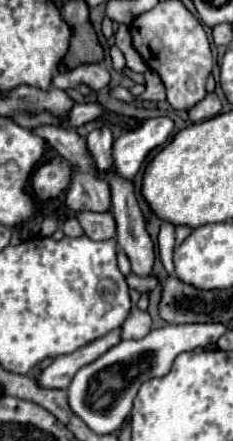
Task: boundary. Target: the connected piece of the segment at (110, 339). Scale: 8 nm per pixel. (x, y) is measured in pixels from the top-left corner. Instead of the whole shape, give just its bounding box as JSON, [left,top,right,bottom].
[38,329,122,389]

